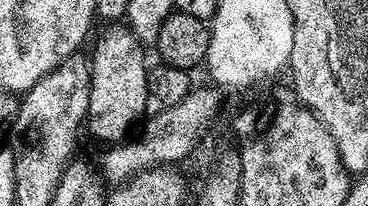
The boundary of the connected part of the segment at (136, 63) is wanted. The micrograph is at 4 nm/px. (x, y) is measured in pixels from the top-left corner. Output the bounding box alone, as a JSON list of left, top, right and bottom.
[87,29,148,145]

